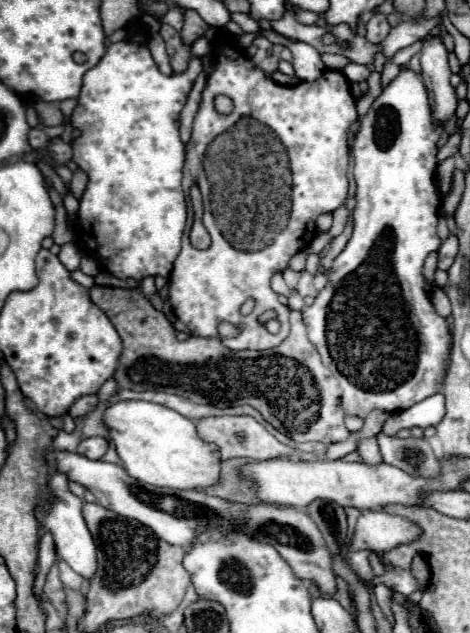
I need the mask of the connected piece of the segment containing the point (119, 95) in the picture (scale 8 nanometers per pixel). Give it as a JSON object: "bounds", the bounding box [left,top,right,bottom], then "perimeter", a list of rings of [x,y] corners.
{"bounds":[70,28,202,282],"perimeter":[[[130,28],[130,42],[116,42],[116,44],[110,44],[106,54],[102,56],[102,60],[90,68],[86,74],[84,74],[84,84],[82,84],[82,90],[80,90],[80,96],[78,96],[78,104],[70,116],[70,124],[80,130],[80,136],[72,142],[72,160],[88,174],[88,186],[80,198],[80,210],[78,210],[78,228],[82,230],[82,238],[87,250],[94,250],[96,258],[100,260],[100,264],[116,278],[120,280],[128,280],[128,278],[134,278],[138,282],[142,282],[142,278],[146,278],[148,274],[170,274],[172,270],[172,264],[174,264],[174,258],[178,256],[178,250],[180,250],[180,244],[182,244],[182,234],[184,234],[184,226],[186,226],[186,198],[184,198],[184,192],[182,192],[182,166],[184,166],[184,144],[180,140],[180,128],[178,128],[178,118],[180,118],[180,110],[186,102],[186,96],[188,92],[192,90],[192,84],[196,80],[196,76],[200,74],[202,70],[202,62],[198,58],[194,58],[194,64],[190,66],[190,70],[182,72],[180,78],[170,78],[170,76],[164,76],[158,66],[154,64],[152,60],[152,54],[146,46],[146,36],[148,36],[148,30],[142,30],[142,28]]]}

